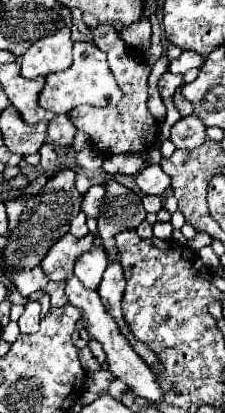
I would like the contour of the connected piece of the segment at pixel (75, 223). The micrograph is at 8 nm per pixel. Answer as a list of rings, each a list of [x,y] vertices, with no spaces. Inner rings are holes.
[[[82,212],[72,220],[72,224],[70,224],[70,232],[72,232],[72,234],[76,234],[76,238],[82,238],[82,236],[86,236],[86,234],[88,234],[86,216],[84,216]]]

